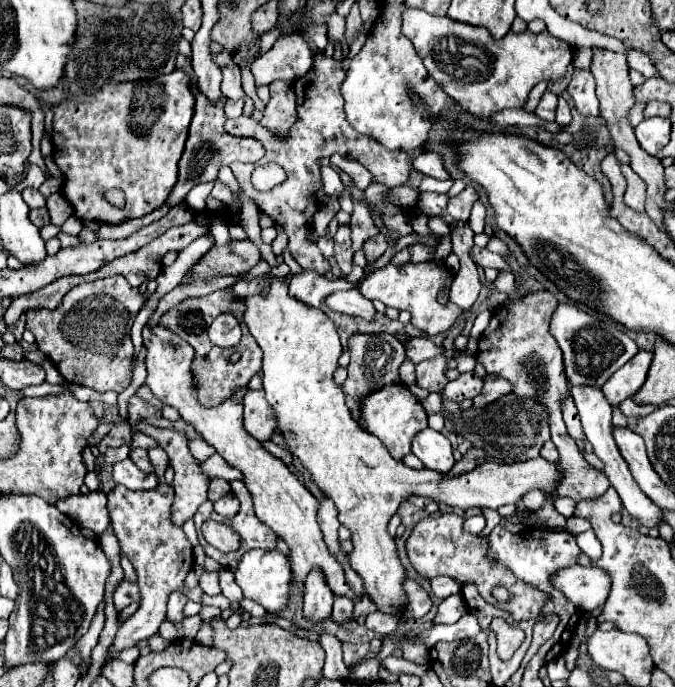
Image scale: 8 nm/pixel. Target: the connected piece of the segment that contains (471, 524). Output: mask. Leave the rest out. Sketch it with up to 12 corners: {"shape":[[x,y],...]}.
{"shape":[[482,513],[466,519],[470,533],[480,533],[486,527]]}

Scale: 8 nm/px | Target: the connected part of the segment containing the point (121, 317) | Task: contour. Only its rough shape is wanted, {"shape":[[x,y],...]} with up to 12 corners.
{"shape":[[108,277],[26,313],[66,381],[122,393],[138,287]]}

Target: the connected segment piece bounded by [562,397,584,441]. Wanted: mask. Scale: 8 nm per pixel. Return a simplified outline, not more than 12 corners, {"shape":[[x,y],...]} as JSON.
{"shape":[[568,397],[564,407],[564,423],[572,439],[584,441],[582,423],[576,405]]}

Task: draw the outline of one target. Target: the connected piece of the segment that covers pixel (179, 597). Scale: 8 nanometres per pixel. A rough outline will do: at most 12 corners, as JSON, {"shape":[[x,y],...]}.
{"shape":[[174,591],[168,601],[168,621],[184,619],[184,605],[188,597]]}

